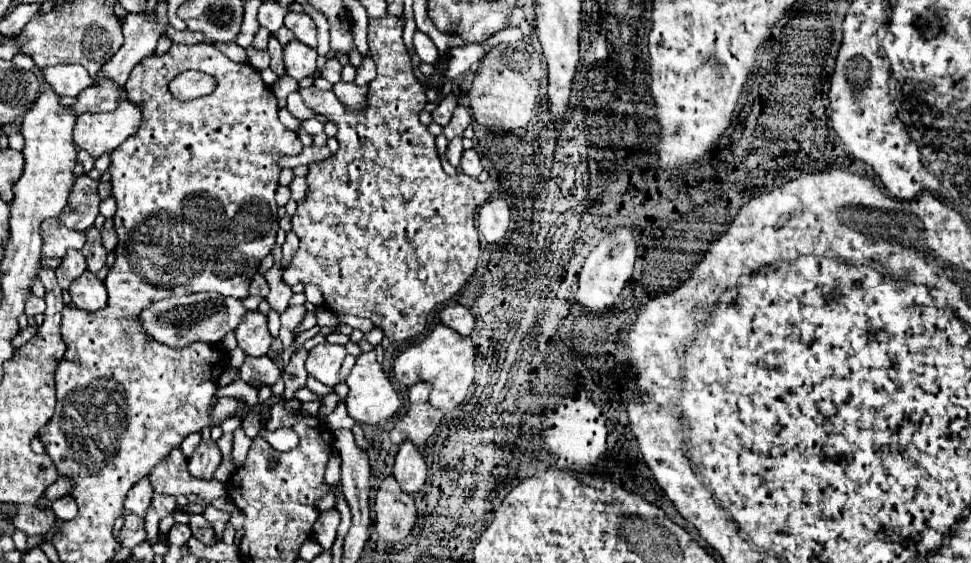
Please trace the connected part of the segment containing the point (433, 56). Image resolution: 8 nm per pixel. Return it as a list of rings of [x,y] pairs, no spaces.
[[[416,30],[413,37],[413,43],[416,53],[422,62],[431,65],[436,62],[438,50],[426,34]]]

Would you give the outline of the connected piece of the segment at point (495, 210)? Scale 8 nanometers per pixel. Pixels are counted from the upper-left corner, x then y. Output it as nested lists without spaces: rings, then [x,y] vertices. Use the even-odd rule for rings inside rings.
[[[490,199],[478,211],[478,229],[488,243],[498,243],[510,227],[510,207],[504,199]]]

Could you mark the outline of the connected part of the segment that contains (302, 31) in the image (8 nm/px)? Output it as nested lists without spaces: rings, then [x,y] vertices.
[[[290,11],[284,17],[284,25],[296,35],[296,39],[308,47],[316,47],[316,23],[306,13]]]

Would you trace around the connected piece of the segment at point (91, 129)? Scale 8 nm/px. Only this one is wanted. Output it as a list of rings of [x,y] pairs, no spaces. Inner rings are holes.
[[[122,93],[118,109],[112,113],[82,113],[78,115],[78,121],[74,125],[74,143],[88,151],[92,159],[98,159],[104,153],[112,153],[122,141],[126,141],[140,125],[140,107],[130,103],[126,99],[126,93]]]

